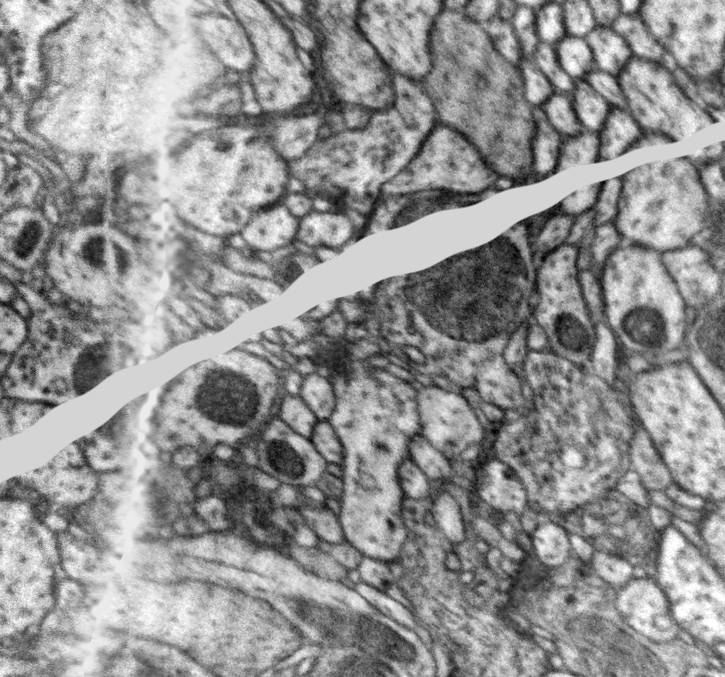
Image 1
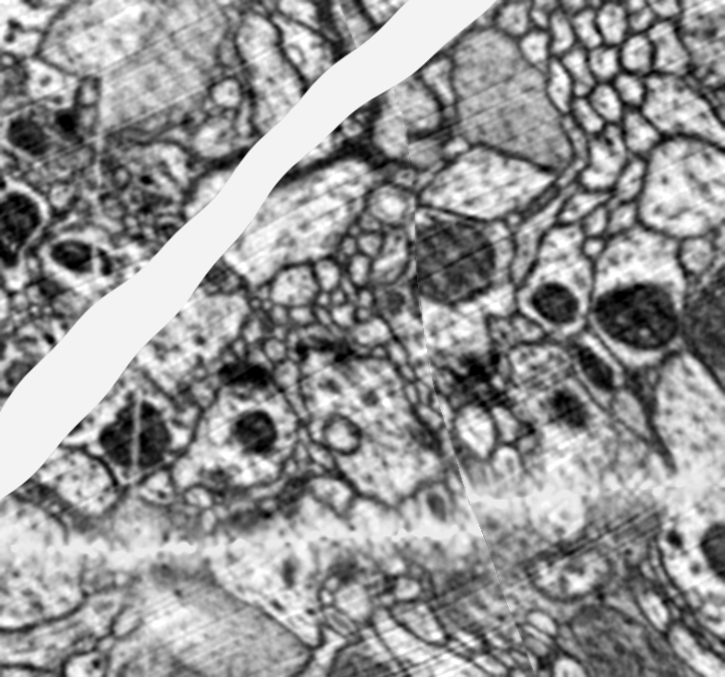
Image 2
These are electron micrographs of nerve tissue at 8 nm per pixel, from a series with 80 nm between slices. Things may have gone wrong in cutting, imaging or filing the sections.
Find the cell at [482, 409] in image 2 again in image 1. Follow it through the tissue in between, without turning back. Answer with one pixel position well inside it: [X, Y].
[449, 420]

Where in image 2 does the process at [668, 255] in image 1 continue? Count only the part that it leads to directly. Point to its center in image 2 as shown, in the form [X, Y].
[697, 254]

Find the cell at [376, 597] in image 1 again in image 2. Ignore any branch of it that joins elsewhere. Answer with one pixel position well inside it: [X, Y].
[419, 618]

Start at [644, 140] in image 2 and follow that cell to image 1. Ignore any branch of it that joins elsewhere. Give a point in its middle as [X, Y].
[622, 129]

